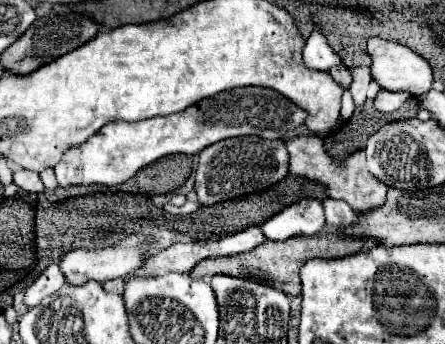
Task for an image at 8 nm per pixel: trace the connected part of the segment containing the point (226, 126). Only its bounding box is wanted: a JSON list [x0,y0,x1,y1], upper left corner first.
[54,88,308,188]

